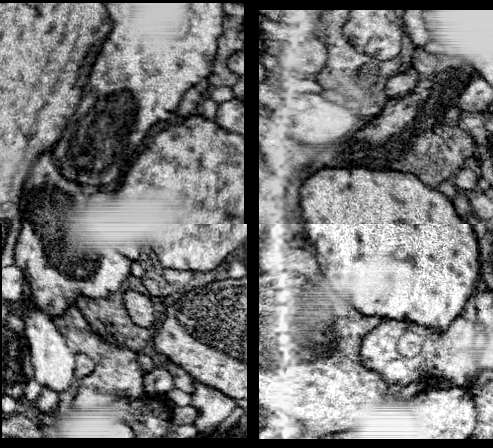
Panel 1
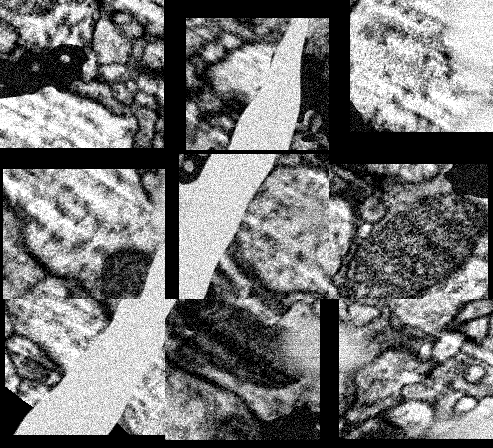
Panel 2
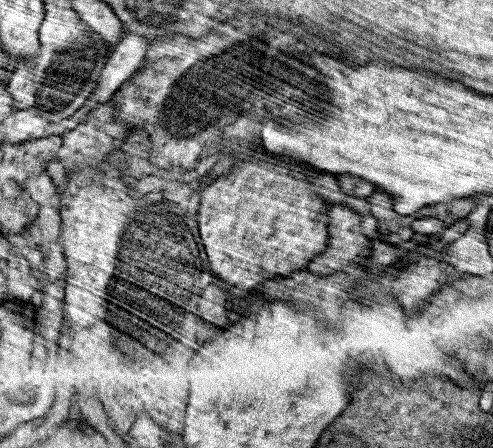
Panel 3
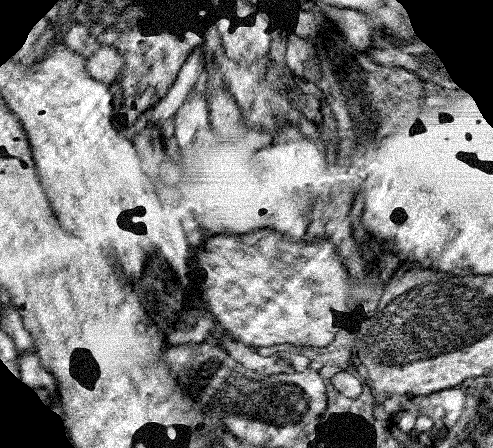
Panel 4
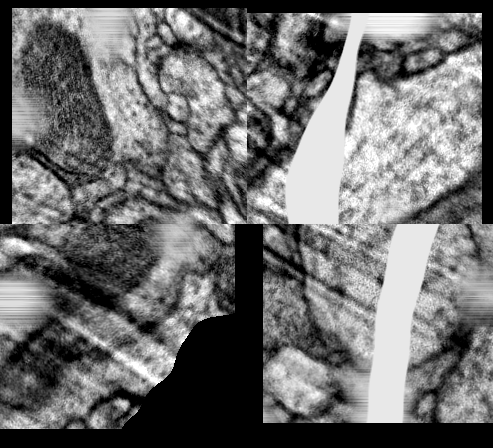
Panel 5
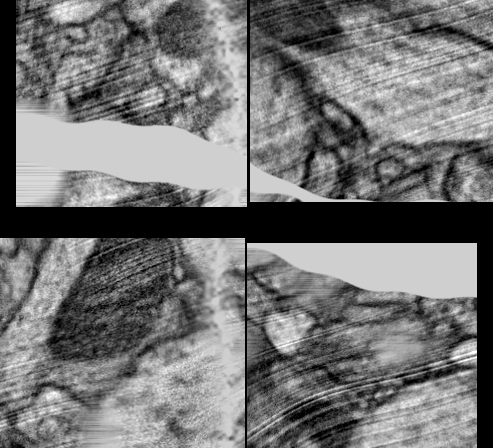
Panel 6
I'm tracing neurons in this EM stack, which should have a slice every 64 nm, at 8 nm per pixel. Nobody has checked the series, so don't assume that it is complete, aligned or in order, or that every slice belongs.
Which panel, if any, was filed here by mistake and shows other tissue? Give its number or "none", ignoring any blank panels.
none

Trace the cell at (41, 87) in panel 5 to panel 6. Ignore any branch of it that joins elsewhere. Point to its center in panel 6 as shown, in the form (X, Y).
(98, 303)

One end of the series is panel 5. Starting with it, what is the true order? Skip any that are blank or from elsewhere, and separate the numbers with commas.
5, 3, 2, 6, 1, 4

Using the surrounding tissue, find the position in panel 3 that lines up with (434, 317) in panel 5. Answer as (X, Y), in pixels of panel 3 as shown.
(264, 334)

